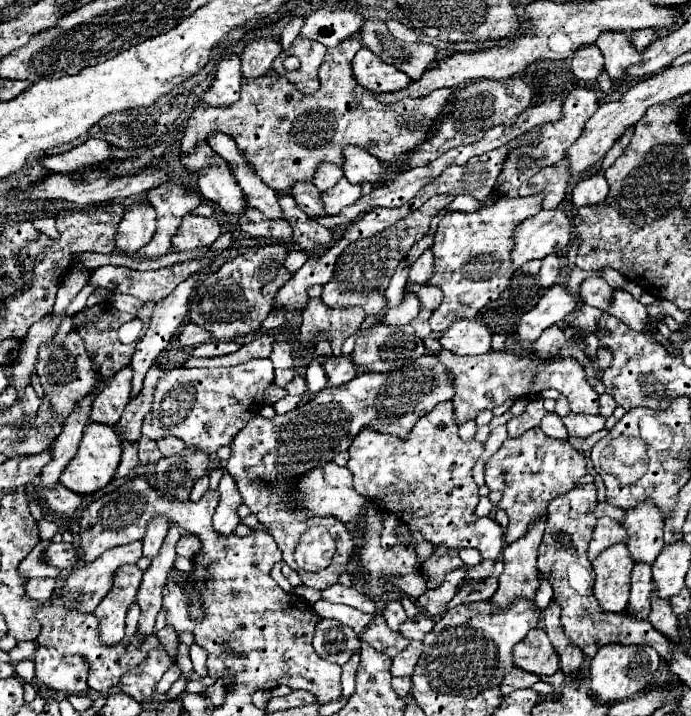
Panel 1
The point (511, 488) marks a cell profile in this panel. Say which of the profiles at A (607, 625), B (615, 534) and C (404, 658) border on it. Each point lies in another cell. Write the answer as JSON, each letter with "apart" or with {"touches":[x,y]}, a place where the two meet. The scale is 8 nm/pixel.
{"A":{"touches":[554,498]},"B":"apart","C":"apart"}

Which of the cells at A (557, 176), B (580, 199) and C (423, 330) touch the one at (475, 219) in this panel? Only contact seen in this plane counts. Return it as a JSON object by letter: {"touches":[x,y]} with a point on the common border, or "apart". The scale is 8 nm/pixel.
{"A":{"touches":[534,194]},"B":"apart","C":{"touches":[429,323]}}

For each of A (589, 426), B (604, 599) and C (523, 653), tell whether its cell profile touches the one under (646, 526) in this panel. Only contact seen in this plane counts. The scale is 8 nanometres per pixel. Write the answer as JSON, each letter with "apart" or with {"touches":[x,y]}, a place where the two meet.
{"A":"apart","B":{"touches":[630,552]},"C":"apart"}

